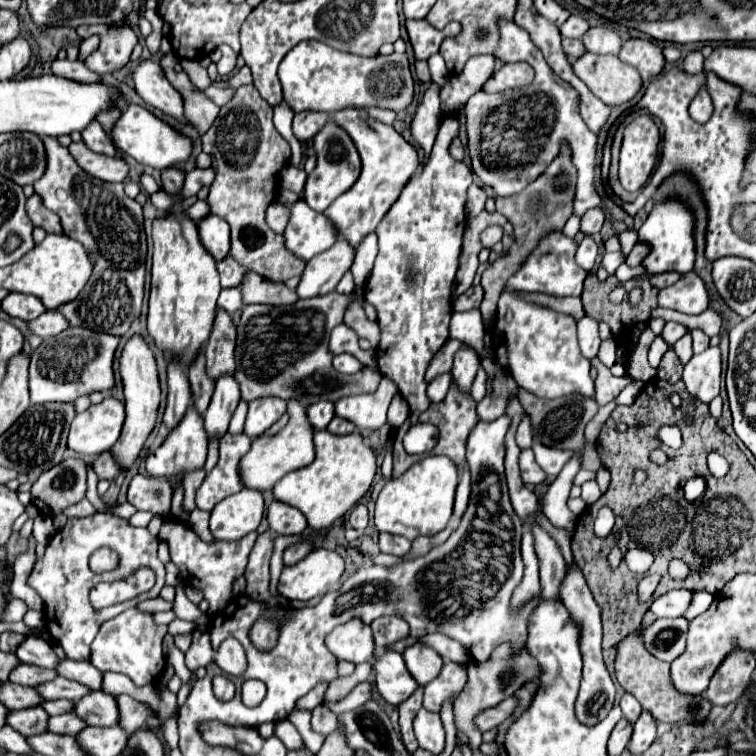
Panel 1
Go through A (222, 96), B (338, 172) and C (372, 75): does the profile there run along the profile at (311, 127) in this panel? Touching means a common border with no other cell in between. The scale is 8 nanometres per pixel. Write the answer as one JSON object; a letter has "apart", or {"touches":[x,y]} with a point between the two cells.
{"A":"apart","B":{"touches":[319,129]},"C":{"touches":[313,110]}}

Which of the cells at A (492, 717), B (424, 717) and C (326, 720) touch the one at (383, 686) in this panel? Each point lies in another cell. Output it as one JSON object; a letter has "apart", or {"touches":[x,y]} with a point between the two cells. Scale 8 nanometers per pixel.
{"A":"apart","B":"apart","C":"apart"}

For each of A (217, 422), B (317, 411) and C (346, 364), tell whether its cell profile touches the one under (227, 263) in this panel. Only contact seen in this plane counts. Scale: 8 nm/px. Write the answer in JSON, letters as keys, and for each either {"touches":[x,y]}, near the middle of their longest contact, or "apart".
{"A":"apart","B":"apart","C":"apart"}

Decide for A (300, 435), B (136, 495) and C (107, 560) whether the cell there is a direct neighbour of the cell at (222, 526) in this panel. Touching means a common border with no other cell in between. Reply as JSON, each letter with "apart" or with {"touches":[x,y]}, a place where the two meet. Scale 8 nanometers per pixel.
{"A":{"touches":[254,488]},"B":"apart","C":"apart"}

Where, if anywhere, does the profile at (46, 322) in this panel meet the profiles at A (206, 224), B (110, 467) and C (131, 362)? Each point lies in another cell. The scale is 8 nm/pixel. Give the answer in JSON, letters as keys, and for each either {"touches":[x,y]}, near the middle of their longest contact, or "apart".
{"A":"apart","B":"apart","C":"apart"}

